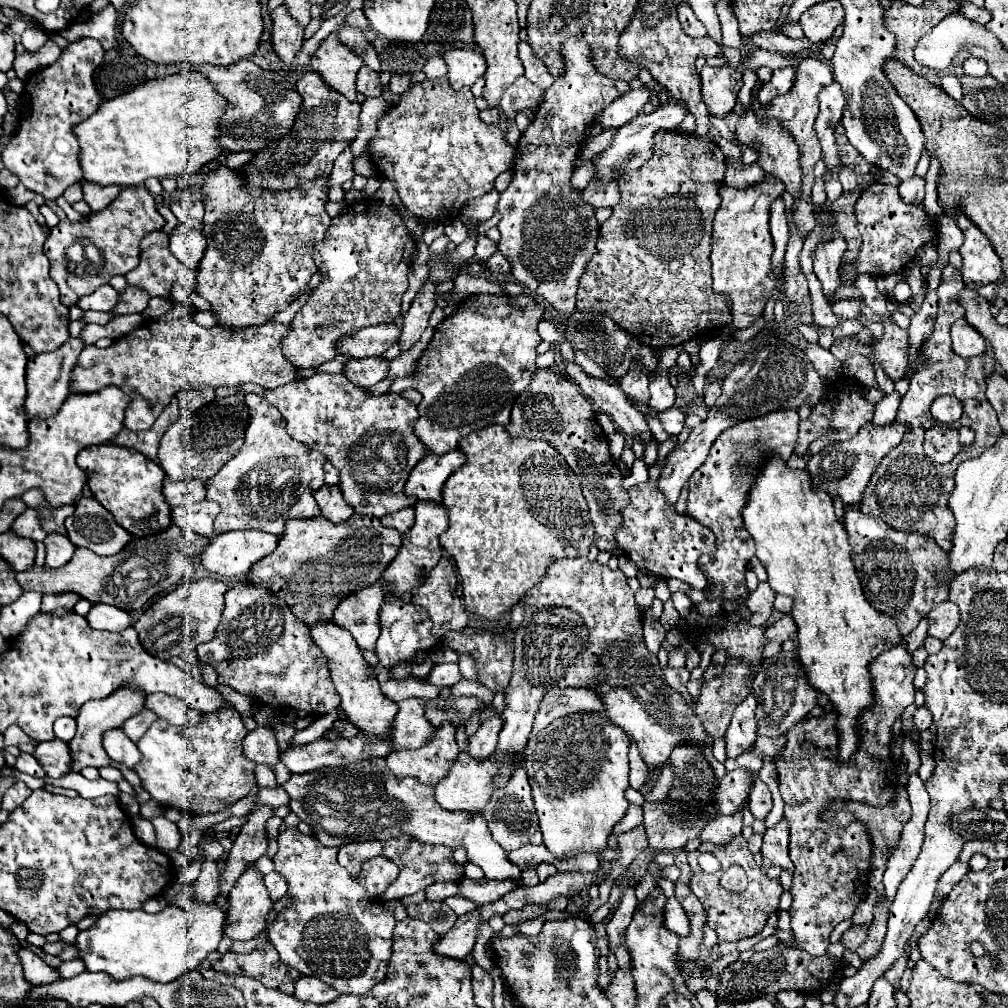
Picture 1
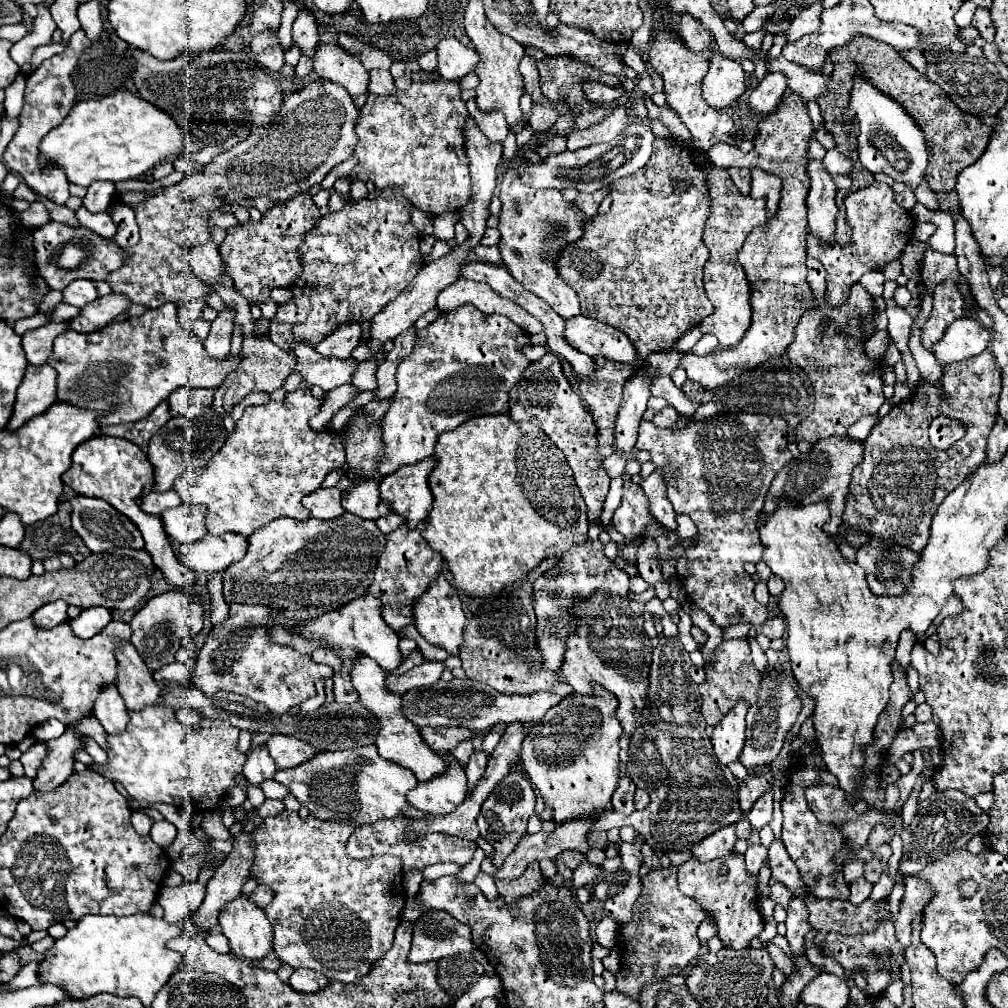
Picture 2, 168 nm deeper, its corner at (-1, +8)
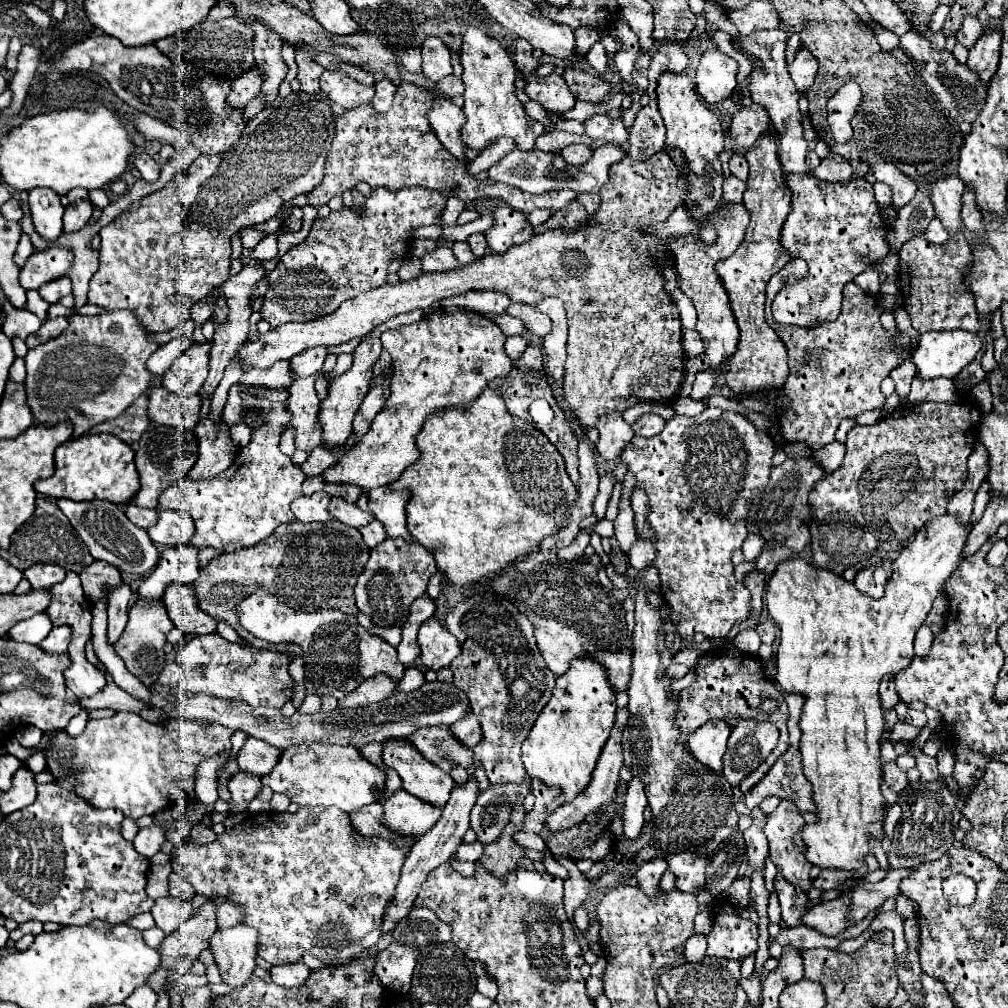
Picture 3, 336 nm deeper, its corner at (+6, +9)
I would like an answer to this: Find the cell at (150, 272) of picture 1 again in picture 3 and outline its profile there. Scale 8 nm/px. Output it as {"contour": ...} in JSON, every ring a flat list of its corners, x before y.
{"contour":[[288,95,286,99,278,97,270,107,266,107,264,111,260,111,254,119,250,119,246,123,246,129,242,131,240,139,232,145,230,151,226,153,220,153,220,155,200,155,186,171,178,173,164,189,148,195,146,199,140,199,140,203,132,203,130,209,122,211,122,215,118,219,114,219,114,223,108,223,106,227,102,227,102,247,100,247,100,267,98,271,92,275,90,279,90,293,88,293,88,303,94,303,94,305,102,305,106,307,108,311,114,311,114,309,132,309,136,313,136,317,142,321,142,325,148,329,148,331,154,331,154,333,160,333,160,331,172,331,174,327,178,327,180,323,184,323,186,319,190,319,190,307,210,295,214,289,218,289,230,275,230,253,228,253,228,239,238,233,242,227,246,225,256,225,256,223,264,223,268,221,270,217,276,215,276,211,282,207,282,203,302,195,302,193,310,193,310,189,314,189,320,181,322,181,322,175,326,171,326,155,330,151,330,143,334,139,334,117,332,117,332,107,330,107,330,101,324,99,324,97,302,97,302,95]]}

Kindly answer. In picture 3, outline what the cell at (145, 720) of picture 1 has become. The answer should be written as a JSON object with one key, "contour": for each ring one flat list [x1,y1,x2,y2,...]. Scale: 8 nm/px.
{"contour":[[122,583,116,587,108,599,108,643,114,647,118,643,126,621,128,621,128,603,130,603,130,587]]}

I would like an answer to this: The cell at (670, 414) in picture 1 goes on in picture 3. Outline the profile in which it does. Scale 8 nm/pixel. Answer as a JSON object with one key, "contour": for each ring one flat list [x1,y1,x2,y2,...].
{"contour":[[646,413,642,417,638,417,638,421,632,425,634,433,636,435,642,435,642,437,652,437,652,435,658,435,664,427,664,419,660,415,654,415,654,413]]}

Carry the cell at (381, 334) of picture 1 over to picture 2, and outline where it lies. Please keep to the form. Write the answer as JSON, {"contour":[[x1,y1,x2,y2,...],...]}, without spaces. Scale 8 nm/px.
{"contour":[[343,324,337,330,333,330,329,336,325,336,315,350,323,356,323,358,341,358,347,360,351,356,351,352,359,346,359,338,361,338,361,326,359,324]]}

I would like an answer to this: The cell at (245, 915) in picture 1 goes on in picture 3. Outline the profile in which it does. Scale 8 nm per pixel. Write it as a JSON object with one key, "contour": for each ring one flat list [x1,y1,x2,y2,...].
{"contour":[[246,923,218,929,210,939,210,949,214,953,214,961,218,963,222,981,232,987,240,987,256,969,258,931]]}

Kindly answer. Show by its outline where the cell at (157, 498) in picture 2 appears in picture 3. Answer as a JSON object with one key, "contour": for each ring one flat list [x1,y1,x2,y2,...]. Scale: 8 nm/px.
{"contour":[[130,503,130,505,124,507,124,513,126,513,126,517,128,517,134,525,138,525,138,527,142,527,142,529,148,529,148,527,152,527,152,525,156,523,160,509,158,509,158,507,156,507,156,509,134,507,134,505]]}

